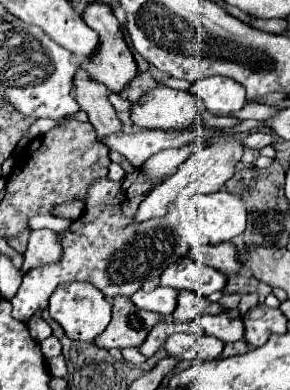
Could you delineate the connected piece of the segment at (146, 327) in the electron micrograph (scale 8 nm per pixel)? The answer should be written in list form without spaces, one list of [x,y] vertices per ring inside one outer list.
[[[114,297],[112,303],[112,321],[110,325],[96,337],[94,345],[104,349],[124,349],[124,347],[138,347],[144,343],[150,329],[160,323],[162,317],[158,317],[152,311],[138,309],[132,305],[128,297]]]

